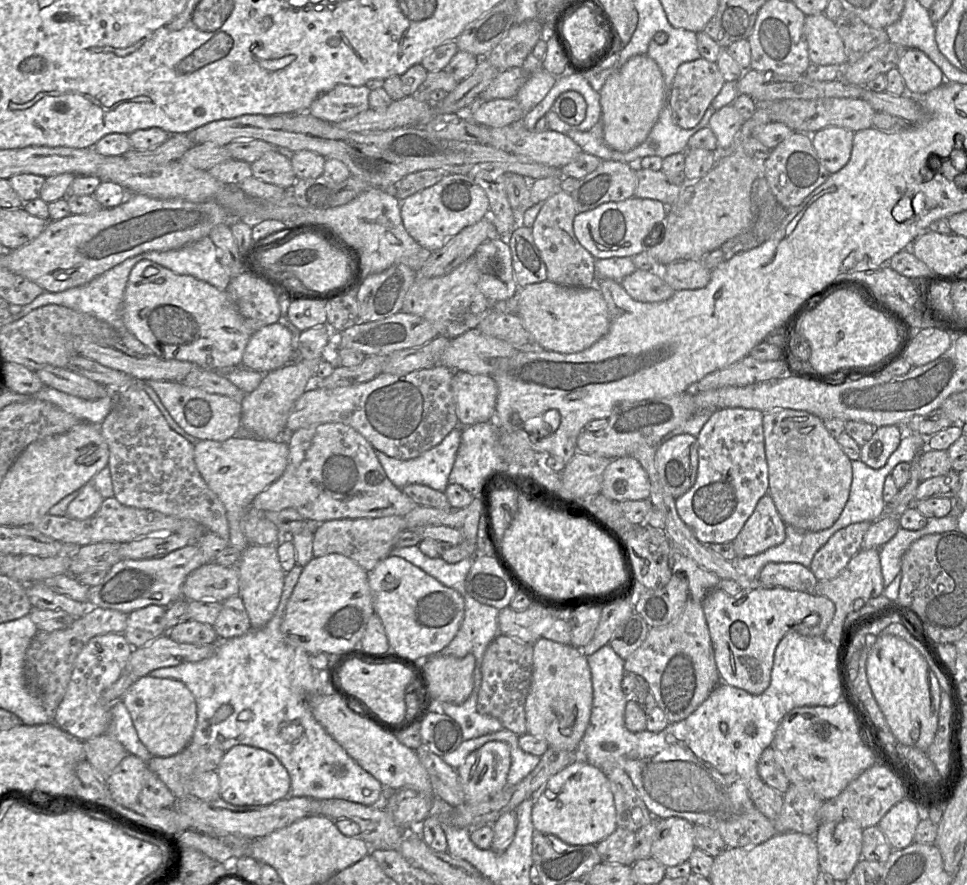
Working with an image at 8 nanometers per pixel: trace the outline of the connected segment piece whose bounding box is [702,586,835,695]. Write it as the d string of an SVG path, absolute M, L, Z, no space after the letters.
M762 586L735 596L718 587L708 593L702 605L721 680L753 695L762 694L770 685L774 653L786 633L824 636L835 613L834 603L823 595Z

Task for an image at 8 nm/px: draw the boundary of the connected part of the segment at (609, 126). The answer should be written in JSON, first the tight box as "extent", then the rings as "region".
{"extent":[599,54,666,152],"region":[[[647,54],[631,57],[611,74],[599,95],[604,141],[620,152],[629,151],[646,140],[666,104],[662,72]]]}

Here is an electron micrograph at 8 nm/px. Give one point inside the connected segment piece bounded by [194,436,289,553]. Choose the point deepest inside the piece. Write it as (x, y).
(237, 469)

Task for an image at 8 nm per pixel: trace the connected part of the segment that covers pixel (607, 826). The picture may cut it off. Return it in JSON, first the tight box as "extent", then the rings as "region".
{"extent":[531,761,618,845],"region":[[[582,761],[571,763],[547,780],[544,791],[533,805],[531,818],[537,831],[552,834],[569,845],[596,845],[618,827],[614,796],[607,776],[601,769]]]}

